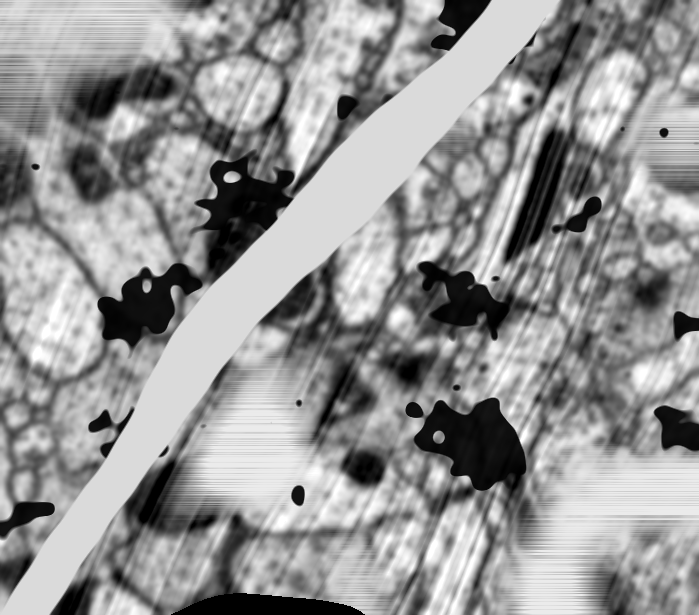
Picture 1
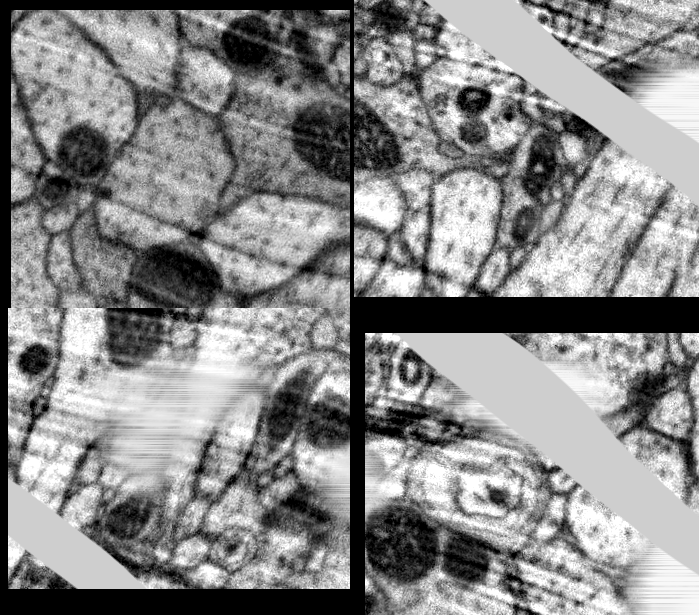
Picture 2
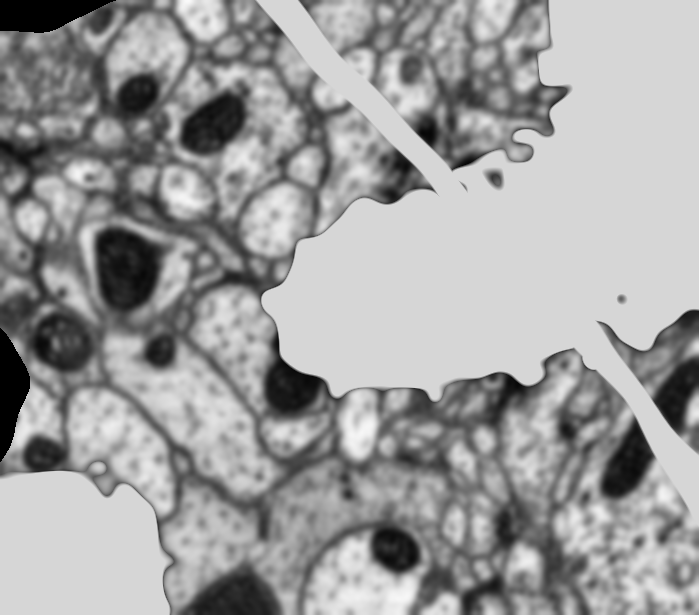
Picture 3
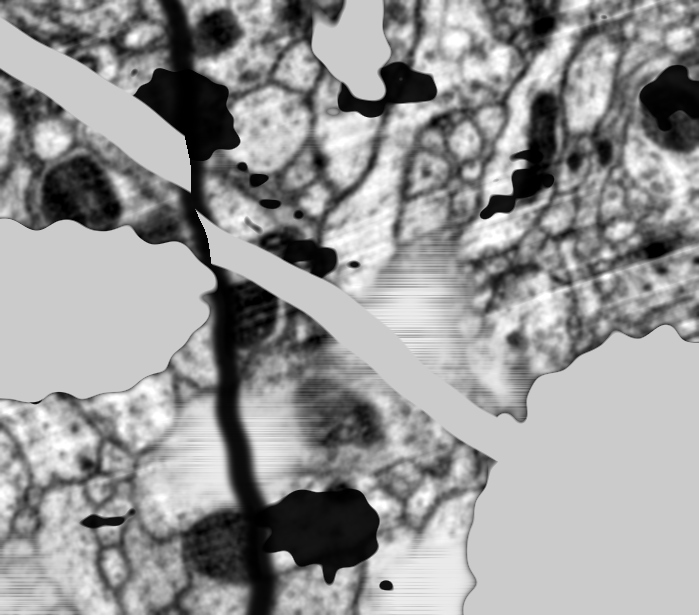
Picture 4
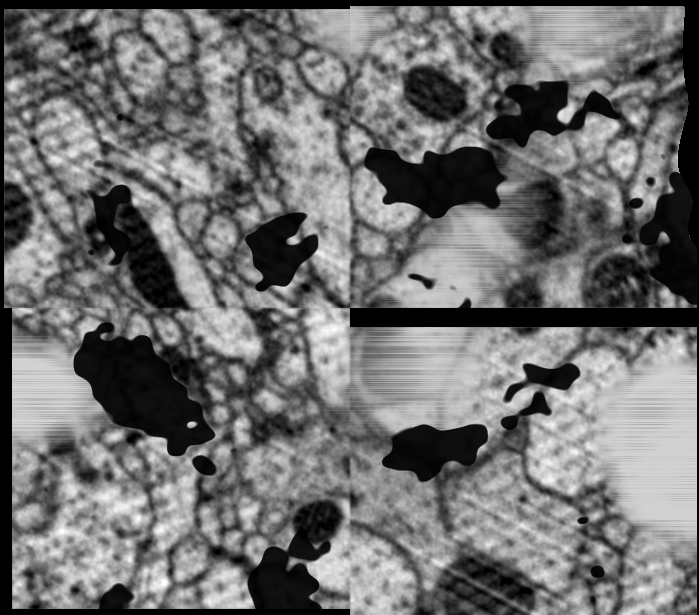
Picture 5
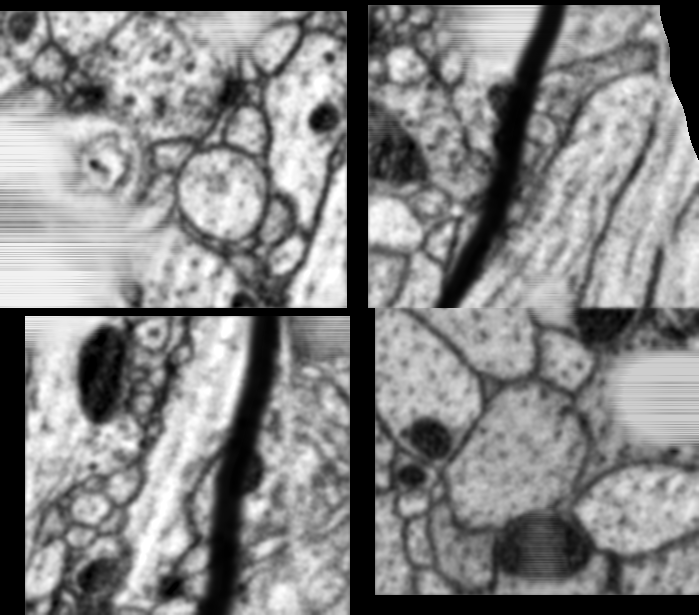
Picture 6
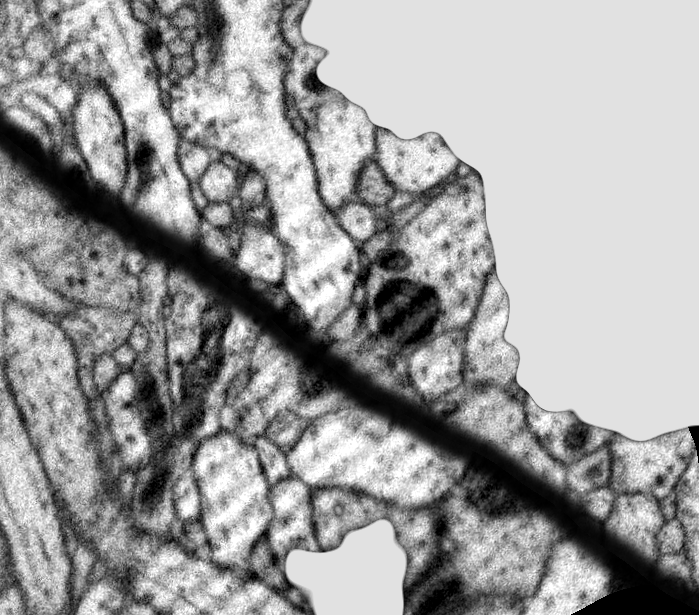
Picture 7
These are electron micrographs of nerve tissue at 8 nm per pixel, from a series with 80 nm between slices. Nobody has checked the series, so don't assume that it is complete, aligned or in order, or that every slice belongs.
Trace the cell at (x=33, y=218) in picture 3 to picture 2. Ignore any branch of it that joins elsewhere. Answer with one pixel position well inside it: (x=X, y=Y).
(x=391, y=488)

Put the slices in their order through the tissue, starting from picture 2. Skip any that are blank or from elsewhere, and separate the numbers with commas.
2, 6, 7, 4, 1, 5, 3

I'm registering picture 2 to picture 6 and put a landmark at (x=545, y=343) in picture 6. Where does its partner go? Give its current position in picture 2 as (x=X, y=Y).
(x=192, y=70)

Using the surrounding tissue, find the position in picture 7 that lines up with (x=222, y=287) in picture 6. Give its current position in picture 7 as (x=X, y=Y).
(x=415, y=241)

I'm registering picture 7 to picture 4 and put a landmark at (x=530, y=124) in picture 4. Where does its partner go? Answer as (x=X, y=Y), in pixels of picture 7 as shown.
(x=158, y=168)

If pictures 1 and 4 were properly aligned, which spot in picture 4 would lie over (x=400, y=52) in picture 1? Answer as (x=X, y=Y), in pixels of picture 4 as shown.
(x=427, y=64)

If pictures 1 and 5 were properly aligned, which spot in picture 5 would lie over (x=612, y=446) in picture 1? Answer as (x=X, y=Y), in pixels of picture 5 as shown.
(x=62, y=495)

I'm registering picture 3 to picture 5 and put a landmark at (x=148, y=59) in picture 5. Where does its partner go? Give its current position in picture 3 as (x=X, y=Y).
(x=528, y=31)

